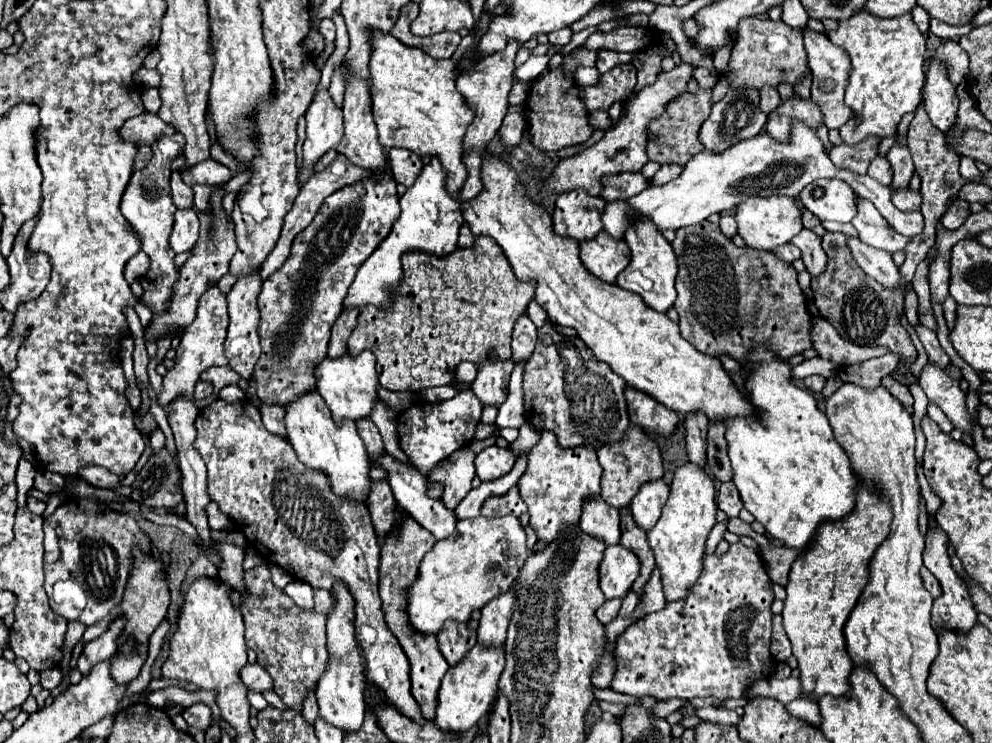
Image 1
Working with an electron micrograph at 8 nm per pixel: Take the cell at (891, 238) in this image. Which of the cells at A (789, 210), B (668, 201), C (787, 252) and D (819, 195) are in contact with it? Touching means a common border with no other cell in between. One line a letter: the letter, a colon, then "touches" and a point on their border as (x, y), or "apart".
A: apart
B: touches (884, 217)
C: apart
D: touches (856, 210)

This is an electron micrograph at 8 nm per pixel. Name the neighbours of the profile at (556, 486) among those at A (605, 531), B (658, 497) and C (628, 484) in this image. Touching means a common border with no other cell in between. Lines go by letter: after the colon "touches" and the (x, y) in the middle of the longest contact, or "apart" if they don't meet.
A: touches (583, 505)
B: apart
C: touches (602, 470)

